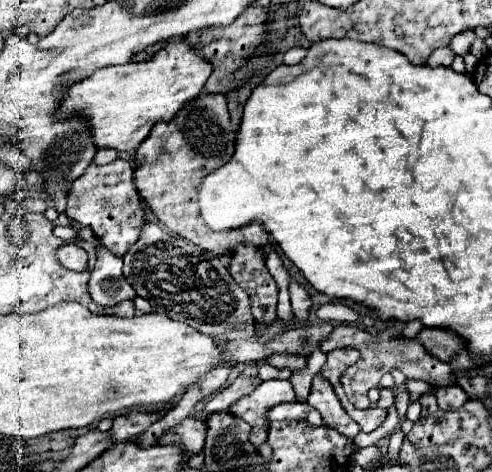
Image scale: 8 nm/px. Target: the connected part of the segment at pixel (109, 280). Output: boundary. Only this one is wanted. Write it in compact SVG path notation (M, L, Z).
M102 242L96 244L96 266L94 266L92 276L90 276L90 296L100 306L116 306L124 300L136 298L134 288L126 282L126 278L122 274L122 258L116 256L114 252L110 252Z

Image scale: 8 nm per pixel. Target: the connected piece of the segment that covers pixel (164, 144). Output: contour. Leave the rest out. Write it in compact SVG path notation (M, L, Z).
M202 90L196 98L188 100L170 122L160 122L152 128L150 136L138 147L134 160L134 164L138 165L134 170L134 184L146 206L174 234L194 242L196 246L202 246L212 254L230 252L234 246L246 242L254 242L256 246L264 248L264 244L268 242L268 234L260 224L252 224L222 234L208 230L200 216L198 206L200 182L210 172L230 162L234 154L234 142L236 142L236 128L232 128L226 96Z

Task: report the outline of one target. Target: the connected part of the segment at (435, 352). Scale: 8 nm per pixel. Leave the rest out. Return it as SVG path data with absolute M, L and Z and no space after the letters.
M422 328L416 336L416 340L426 348L426 352L430 352L430 356L442 360L442 362L450 362L450 358L454 354L458 354L460 350L466 348L466 344L460 340L460 336L456 336L450 330L436 330L436 328Z

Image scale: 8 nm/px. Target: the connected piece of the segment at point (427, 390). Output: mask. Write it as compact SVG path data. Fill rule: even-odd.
M406 378L404 384L406 384L406 390L408 390L414 398L418 398L418 396L422 396L422 394L432 394L432 392L434 392L434 388L432 388L430 384L422 382L422 380L410 380L410 378Z

